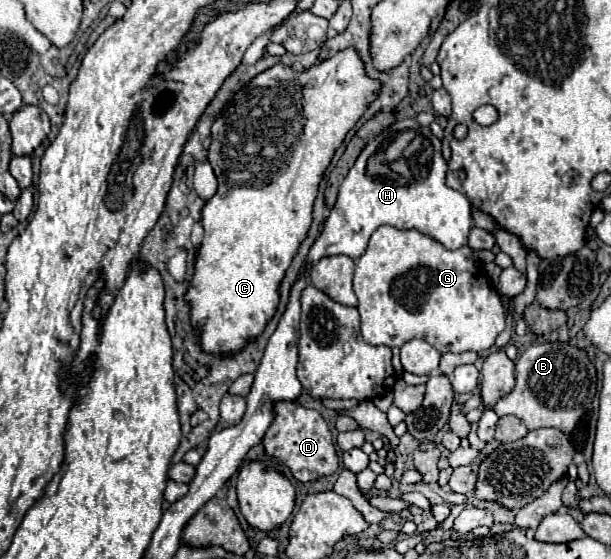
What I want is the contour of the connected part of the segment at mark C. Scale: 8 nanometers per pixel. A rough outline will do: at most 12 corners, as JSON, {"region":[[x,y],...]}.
{"region":[[350,46],[216,116],[184,296],[206,354],[276,314],[324,170],[380,96]]}

